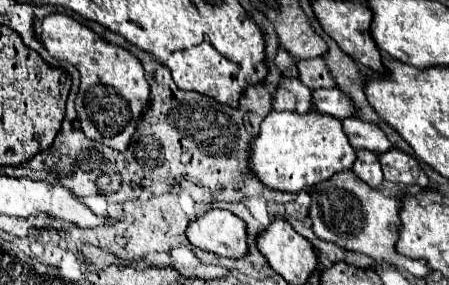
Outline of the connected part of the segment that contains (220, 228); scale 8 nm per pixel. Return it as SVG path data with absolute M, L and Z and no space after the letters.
M212 209L196 217L186 227L188 241L220 257L244 257L246 255L246 225L240 217L224 209Z

